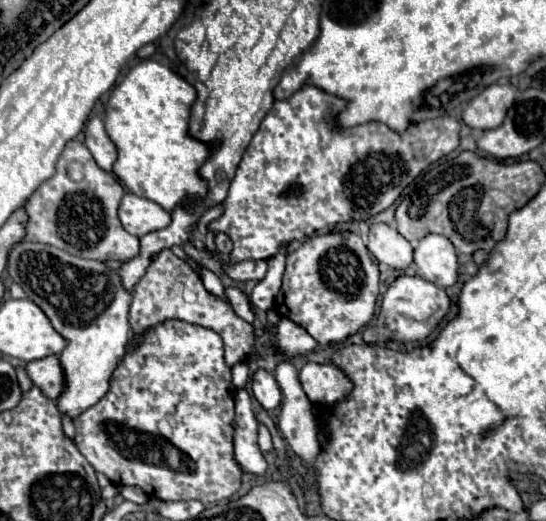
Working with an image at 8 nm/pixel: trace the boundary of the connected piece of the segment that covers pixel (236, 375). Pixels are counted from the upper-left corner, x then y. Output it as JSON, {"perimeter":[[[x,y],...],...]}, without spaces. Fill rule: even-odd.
{"perimeter":[[[240,362],[240,364],[232,366],[232,382],[238,390],[246,386],[246,382],[248,382],[248,364],[246,362]]]}

